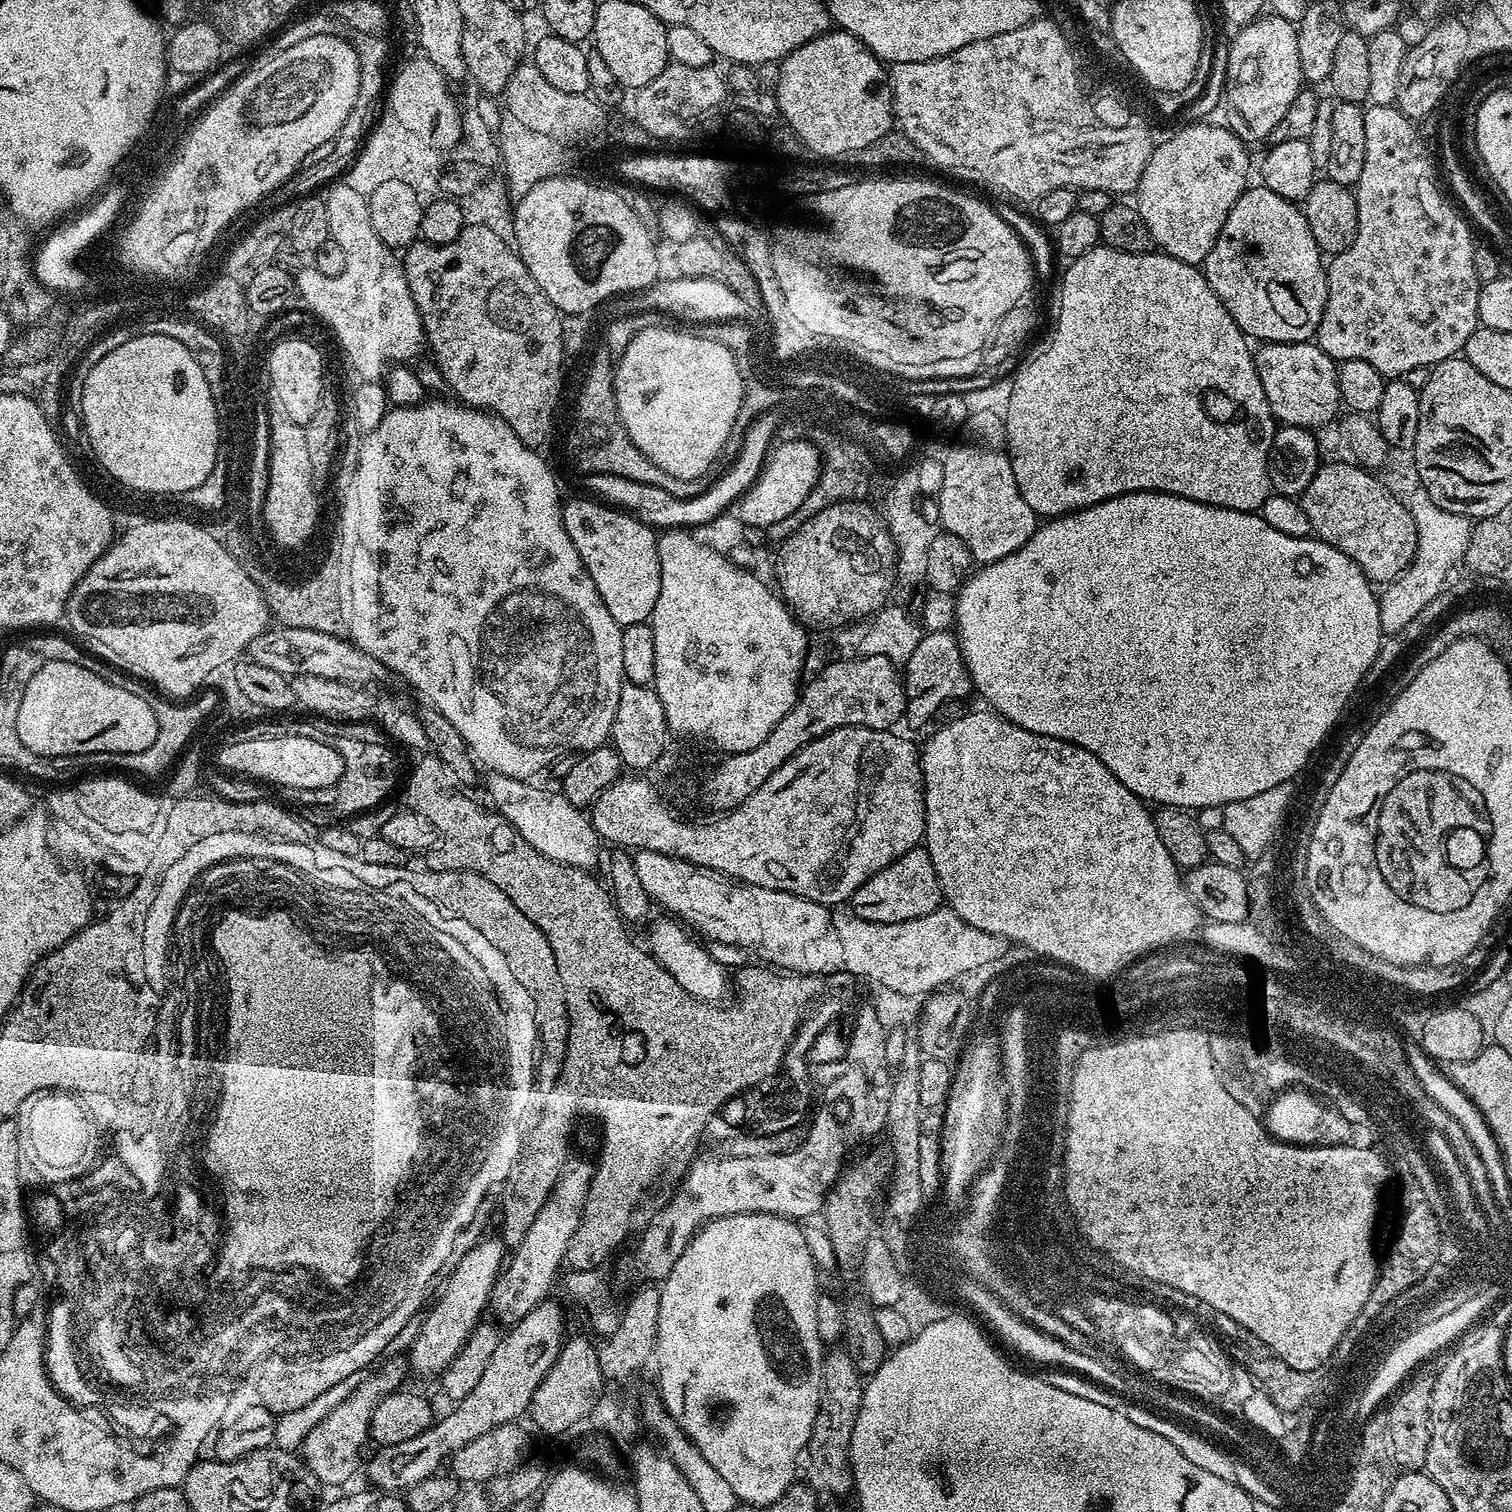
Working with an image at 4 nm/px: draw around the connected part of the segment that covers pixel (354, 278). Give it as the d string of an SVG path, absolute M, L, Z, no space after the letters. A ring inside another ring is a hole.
M336 182L327 189L328 194L323 197L327 221L329 223L329 234L331 240L338 242L342 246L343 253L346 254L345 272L337 277L326 277L324 274L312 270L307 276L304 272L296 272L294 284L297 289L303 289L307 299L311 301L315 309L312 314L319 323L326 323L336 328L333 333L334 340L340 348L347 346L348 353L352 353L352 358L360 371L367 373L372 381L379 381L388 372L392 365L403 365L405 362L412 362L420 355L419 352L426 348L426 337L422 318L418 314L418 306L410 294L410 286L406 282L404 265L401 257L393 249L378 238L378 233L374 231L374 222L370 220L370 206L368 196L356 187L347 182Z

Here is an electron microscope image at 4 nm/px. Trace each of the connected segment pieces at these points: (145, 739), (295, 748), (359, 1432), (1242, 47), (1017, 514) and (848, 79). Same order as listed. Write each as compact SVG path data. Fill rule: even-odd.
M43 661L38 674L30 678L26 690L20 695L14 715L22 746L34 750L40 756L67 758L96 751L130 754L154 746L154 738L158 738L158 718L150 706L148 696L122 690L122 686L114 686L111 682L106 682L106 678L98 678L98 674L82 670L82 666L74 666L74 662Z
M263 736L262 738L250 738L250 742L225 743L224 749L217 754L216 760L221 769L229 774L247 776L250 780L258 780L265 785L277 784L280 790L286 790L290 786L302 786L302 790L318 790L319 788L335 788L339 784L344 773L344 759L334 746L330 746L327 739L315 740L312 736Z
M396 1364L379 1368L375 1369L377 1372L369 1380L361 1379L356 1389L341 1404L334 1406L334 1410L330 1410L330 1414L326 1414L326 1418L322 1418L322 1422L318 1422L310 1434L306 1434L302 1459L306 1467L320 1479L321 1485L344 1484L359 1468L361 1471L360 1455L363 1454L364 1447L370 1444L370 1418L378 1402L401 1387L400 1379L404 1376L403 1370Z
M1264 14L1237 32L1240 33L1228 44L1223 99L1226 108L1228 104L1240 119L1231 121L1233 134L1245 142L1264 142L1274 126L1282 122L1286 110L1290 110L1290 102L1302 91L1296 24L1275 14Z
M988 408L973 411L960 438L948 456L943 457L939 523L944 530L962 538L977 565L993 564L1030 542L1038 527L1038 517L1026 506L1026 498L1022 498L1018 482L1014 482L1003 415Z
M829 30L798 46L779 61L780 77L774 91L783 123L804 143L805 149L816 156L848 156L878 142L894 128L892 87L888 85L885 65L854 34L843 30Z

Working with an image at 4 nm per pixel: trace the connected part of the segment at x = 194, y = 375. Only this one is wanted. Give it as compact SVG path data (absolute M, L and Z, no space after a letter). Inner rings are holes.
M163 331L145 336L130 338L117 349L110 351L105 356L96 360L93 369L87 370L85 388L81 396L81 418L83 420L83 435L86 437L90 452L96 456L96 460L105 473L112 475L120 484L133 488L136 492L173 492L179 494L182 491L194 489L200 483L205 482L206 476L215 467L216 455L219 450L219 414L216 411L215 399L212 396L211 387L208 385L206 369L198 359L197 353L182 346L181 342Z

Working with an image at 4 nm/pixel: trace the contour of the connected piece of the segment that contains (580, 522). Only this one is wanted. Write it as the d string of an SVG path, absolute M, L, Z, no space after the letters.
M596 498L586 499L588 500L572 500L569 504L567 501L563 505L564 525L566 534L570 534L570 542L574 542L590 578L594 578L594 586L598 586L602 602L606 602L606 610L610 610L610 618L614 618L614 622L618 622L621 626L651 621L654 602L658 602L660 589L657 533L619 507L609 506Z

